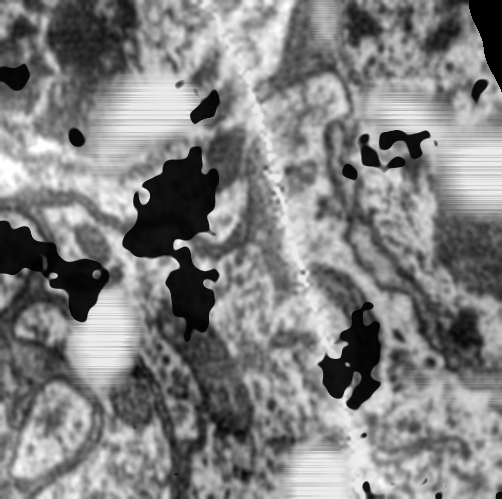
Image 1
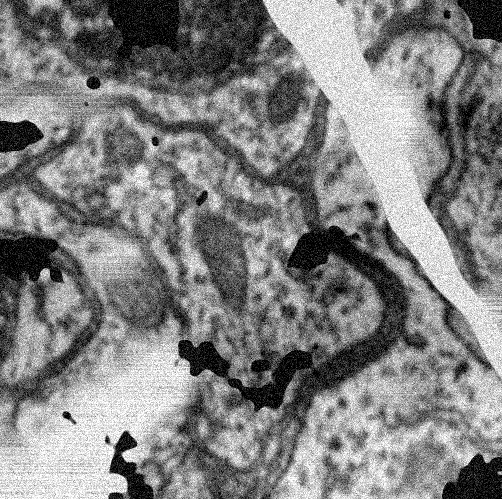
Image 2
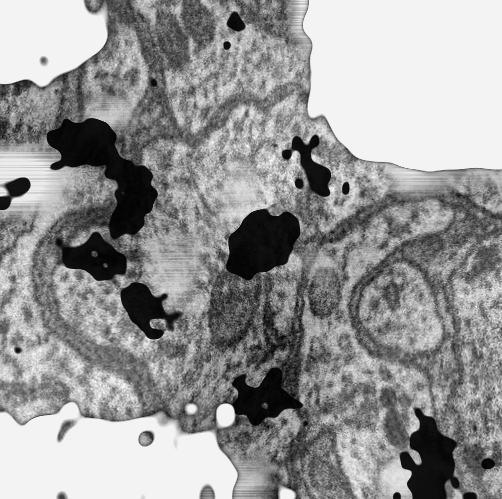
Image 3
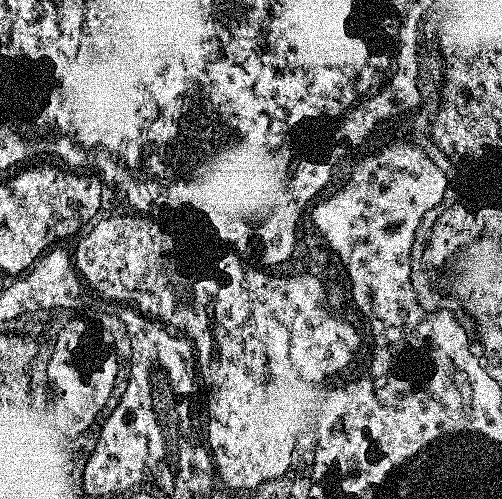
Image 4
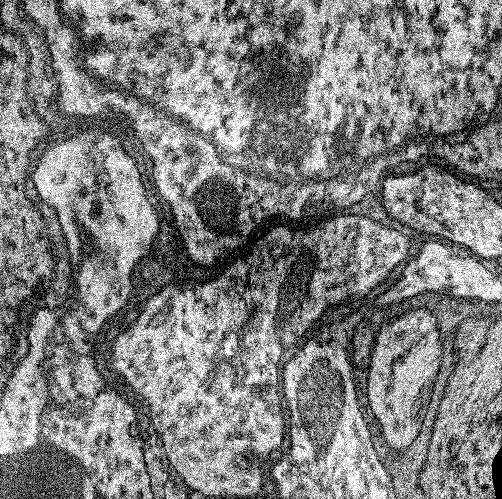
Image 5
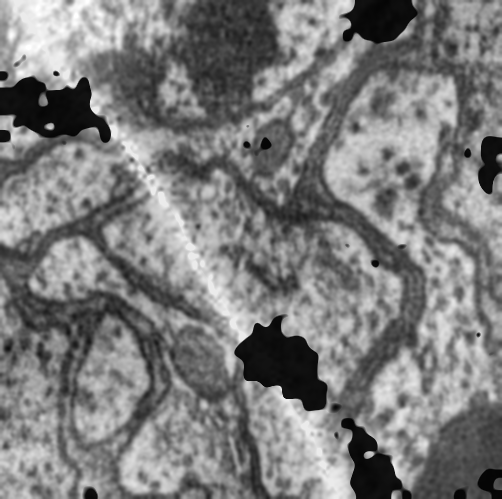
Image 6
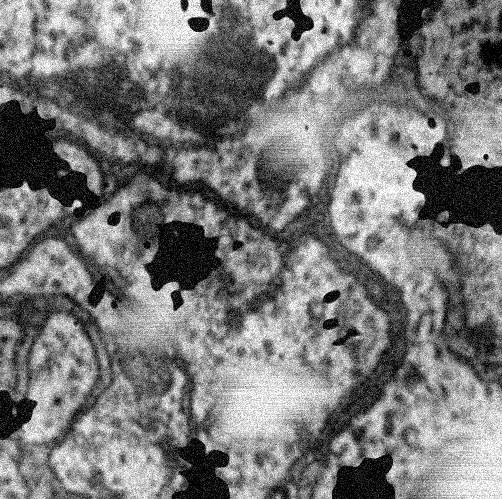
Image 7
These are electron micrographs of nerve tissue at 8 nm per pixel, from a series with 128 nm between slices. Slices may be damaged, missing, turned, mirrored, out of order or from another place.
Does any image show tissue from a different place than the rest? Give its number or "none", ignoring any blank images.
none

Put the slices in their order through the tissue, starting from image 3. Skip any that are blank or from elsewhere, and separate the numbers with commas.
3, 1, 2, 7, 6, 5, 4

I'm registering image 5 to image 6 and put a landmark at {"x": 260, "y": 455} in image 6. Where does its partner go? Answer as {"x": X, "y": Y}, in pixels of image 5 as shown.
{"x": 272, "y": 470}

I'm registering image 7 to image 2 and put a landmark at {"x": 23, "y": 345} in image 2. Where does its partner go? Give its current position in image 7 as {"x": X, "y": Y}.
{"x": 35, "y": 391}

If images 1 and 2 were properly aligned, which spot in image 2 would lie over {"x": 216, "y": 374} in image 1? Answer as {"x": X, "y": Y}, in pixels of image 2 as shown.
{"x": 229, "y": 275}

